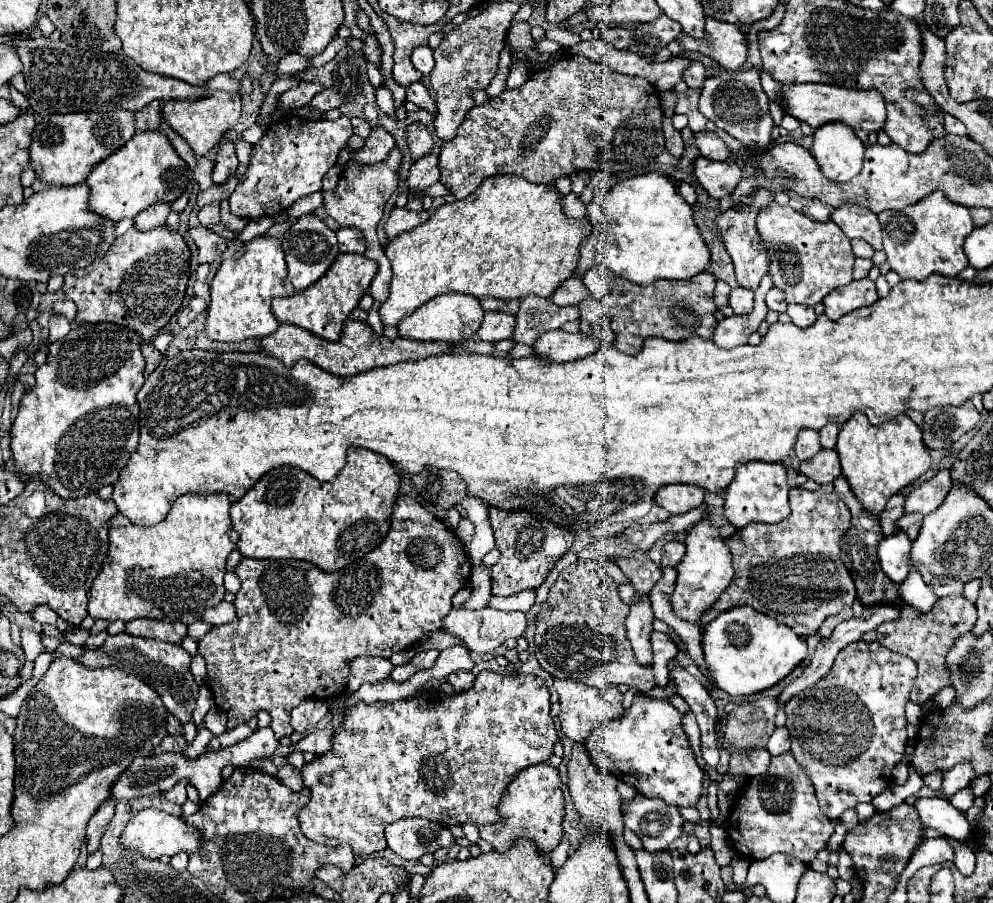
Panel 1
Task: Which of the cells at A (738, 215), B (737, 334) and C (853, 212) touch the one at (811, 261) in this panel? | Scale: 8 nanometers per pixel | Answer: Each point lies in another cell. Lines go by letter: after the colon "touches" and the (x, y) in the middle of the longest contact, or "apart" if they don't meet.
A: touches (760, 235)
B: touches (771, 277)
C: touches (840, 228)

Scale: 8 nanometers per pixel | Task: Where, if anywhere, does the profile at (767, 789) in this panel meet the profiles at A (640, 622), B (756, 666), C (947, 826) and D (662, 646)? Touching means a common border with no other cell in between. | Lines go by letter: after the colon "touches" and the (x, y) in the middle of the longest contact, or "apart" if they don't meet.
A: apart
B: apart
C: apart
D: apart

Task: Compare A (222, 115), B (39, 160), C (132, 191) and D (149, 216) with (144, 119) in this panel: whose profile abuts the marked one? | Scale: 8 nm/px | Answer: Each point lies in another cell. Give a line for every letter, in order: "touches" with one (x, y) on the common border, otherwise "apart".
A: touches (160, 112)
B: touches (134, 123)
C: touches (148, 130)
D: apart

